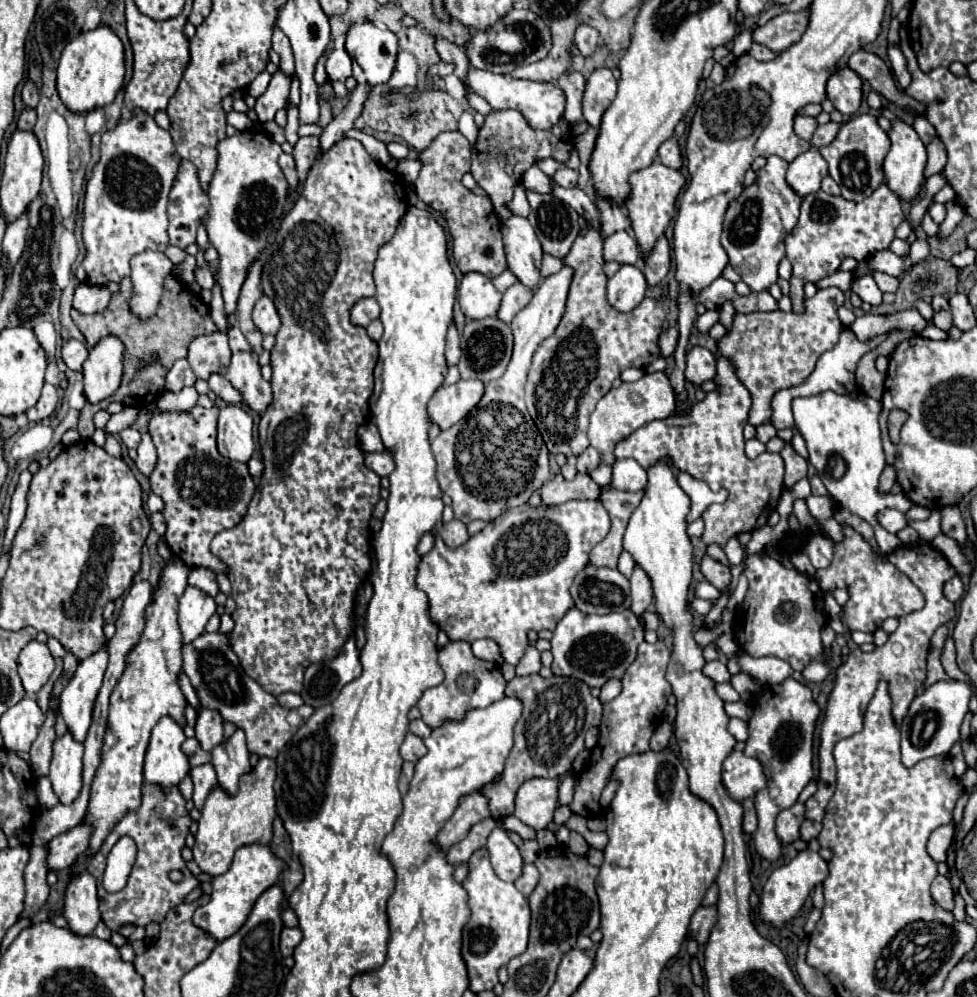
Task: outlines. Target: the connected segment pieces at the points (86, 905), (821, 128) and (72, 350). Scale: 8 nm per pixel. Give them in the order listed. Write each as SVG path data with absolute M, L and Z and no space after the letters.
M86 871L70 879L64 893L64 919L74 935L92 935L100 923L96 879Z
M832 121L826 123L826 125L818 125L816 131L814 131L814 135L812 135L812 139L810 139L812 147L820 149L820 147L832 143L832 139L836 137L836 131L838 131L838 129L840 129L840 125L838 125L838 123L832 123Z
M70 339L62 345L62 359L72 371L82 371L82 363L86 361L86 357L88 357L88 349L84 343Z

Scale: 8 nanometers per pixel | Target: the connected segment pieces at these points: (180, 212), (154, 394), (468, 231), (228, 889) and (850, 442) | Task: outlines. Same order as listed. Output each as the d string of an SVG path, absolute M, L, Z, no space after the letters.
M182 161L168 199L170 245L186 249L196 241L196 231L208 213L208 205L210 199L200 185L196 165Z
M172 275L164 283L160 311L156 313L156 319L150 319L148 323L140 323L140 319L136 319L136 315L132 315L128 311L126 301L128 301L130 293L132 293L132 283L128 277L124 277L120 281L120 291L112 295L112 299L104 311L94 313L94 315L84 315L72 307L72 319L88 343L98 343L106 335L114 335L124 343L124 377L122 377L120 389L110 399L98 403L98 405L84 405L84 409L80 413L78 433L84 441L88 441L92 437L94 413L100 409L106 409L108 403L118 401L118 403L130 405L130 407L146 407L146 405L154 403L164 393L166 373L170 371L170 367L174 365L176 359L186 357L190 341L196 339L198 335L210 335L216 331L216 325L212 323L212 319L208 315L208 307L200 301L200 297L196 293L192 293L188 289L186 283L178 281Z
M460 131L440 133L420 155L422 163L416 193L420 201L424 201L434 211L440 211L446 219L448 231L454 237L454 263L462 273L482 273L486 277L498 277L506 269L504 261L504 245L500 233L500 219L494 213L494 205L490 197L478 197L468 191L462 184L464 173L470 171L470 143Z
M252 843L244 845L234 853L232 867L224 873L212 879L212 899L210 903L202 905L194 913L194 923L210 933L216 941L224 941L230 935L234 935L244 921L248 919L248 913L252 911L256 899L272 885L278 885L280 873L286 869L286 863L278 859L268 845Z
M860 389L848 395L824 391L814 397L792 401L794 427L804 437L808 453L810 453L810 463L816 467L828 493L842 507L848 507L852 513L860 515L864 521L872 523L880 553L888 555L900 545L900 539L896 535L890 535L876 523L876 513L886 507L895 507L906 513L912 507L912 502L903 492L892 494L878 490L878 477L886 467L880 427L878 427L880 409L882 409L880 401L868 397Z

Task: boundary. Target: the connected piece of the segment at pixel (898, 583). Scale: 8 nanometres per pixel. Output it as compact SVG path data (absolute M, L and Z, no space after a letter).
M844 527L844 541L836 543L836 555L830 567L818 571L818 583L820 587L848 587L850 599L842 611L844 623L850 631L874 633L884 619L902 617L924 607L924 595L920 589L904 573L896 571L886 557L878 557L872 547L852 531L852 527Z

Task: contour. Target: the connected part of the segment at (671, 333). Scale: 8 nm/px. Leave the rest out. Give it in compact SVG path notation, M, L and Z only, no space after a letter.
M668 327L662 335L660 335L660 349L664 357L670 357L676 349L678 343L678 327Z

